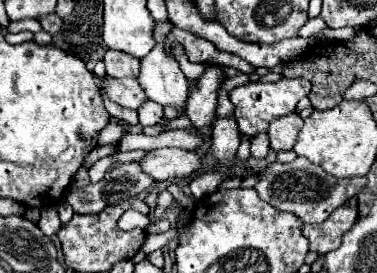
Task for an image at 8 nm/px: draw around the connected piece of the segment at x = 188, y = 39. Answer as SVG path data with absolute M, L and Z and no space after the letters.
M178 27L170 31L166 43L170 46L174 41L178 41L184 46L188 59L192 63L212 60L217 64L233 67L245 74L254 73L257 69L240 57L228 52L221 52L211 42Z

